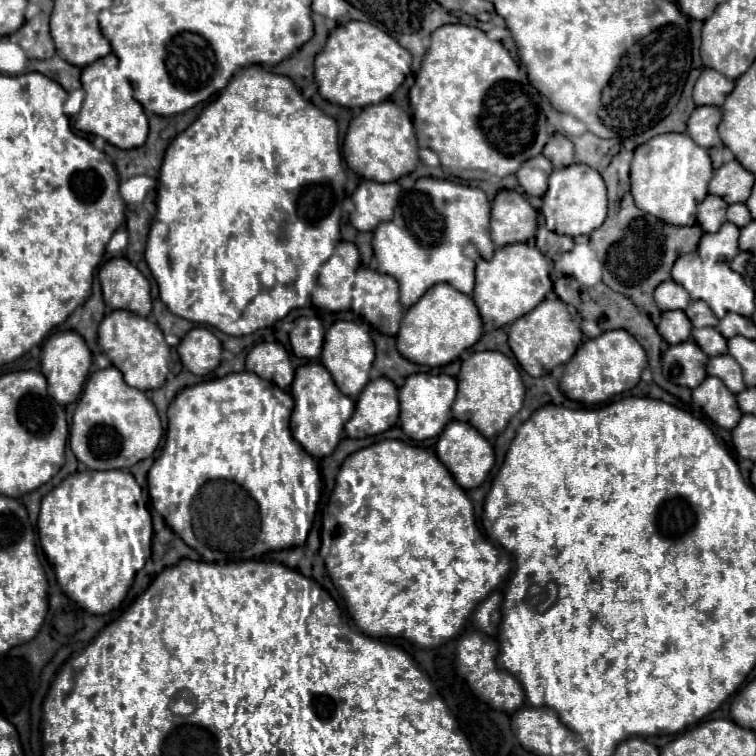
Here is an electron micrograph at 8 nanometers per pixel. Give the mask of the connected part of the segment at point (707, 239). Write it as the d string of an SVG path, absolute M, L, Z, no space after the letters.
M724 222L714 234L704 234L698 244L698 254L704 262L732 262L738 250L740 230L732 222Z

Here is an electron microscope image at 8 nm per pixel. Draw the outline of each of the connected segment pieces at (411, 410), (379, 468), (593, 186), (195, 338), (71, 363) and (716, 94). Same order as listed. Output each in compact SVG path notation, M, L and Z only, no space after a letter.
M418 372L406 378L399 389L399 424L412 440L434 438L444 430L444 424L452 420L452 402L456 398L456 380L448 374L428 374Z
M382 440L380 444L372 444L368 448L362 448L354 454L350 454L338 476L336 476L336 486L334 492L330 496L322 517L321 530L321 546L320 556L324 558L326 570L336 586L336 590L340 592L340 596L346 602L346 608L352 616L352 620L356 622L356 626L372 636L372 638L386 638L386 636L404 636L411 643L422 648L438 648L442 646L446 640L458 636L464 628L464 622L468 620L468 616L476 610L476 606L498 588L498 584L506 578L506 574L512 568L512 560L510 554L502 548L496 548L476 526L474 520L474 508L472 502L468 500L466 492L462 488L458 488L458 484L452 480L450 472L444 468L444 464L440 464L440 460L436 460L436 456L424 448L418 446L408 446L408 444L398 444L400 440Z
M572 164L572 168L562 168L554 170L550 180L548 180L548 190L544 194L544 216L546 208L552 212L552 218L546 218L550 230L556 234L566 234L566 236L580 236L580 234L590 234L598 226L602 226L608 210L608 200L606 200L606 186L602 176L584 164Z
M192 328L180 342L178 354L182 364L198 376L210 374L220 364L220 340L208 328Z
M56 332L52 334L44 346L42 346L42 374L48 380L48 394L58 402L58 404L70 404L78 400L84 380L90 372L92 364L92 354L84 342L84 338L78 332Z
M704 68L696 86L694 86L694 102L696 106L722 106L726 96L732 92L734 80L728 80L720 72L712 68Z

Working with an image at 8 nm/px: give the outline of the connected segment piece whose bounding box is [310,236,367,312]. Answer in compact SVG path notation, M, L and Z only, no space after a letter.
M340 236L340 242L336 244L332 258L324 262L320 268L318 284L310 296L310 302L316 308L324 308L328 312L349 310L352 297L360 293L354 292L356 271L367 268L361 263L358 248L352 242L342 240Z

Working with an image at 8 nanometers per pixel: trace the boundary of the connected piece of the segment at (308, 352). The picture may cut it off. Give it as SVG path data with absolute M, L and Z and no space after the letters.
M302 316L290 330L290 346L298 358L318 358L324 340L324 326L317 317Z

